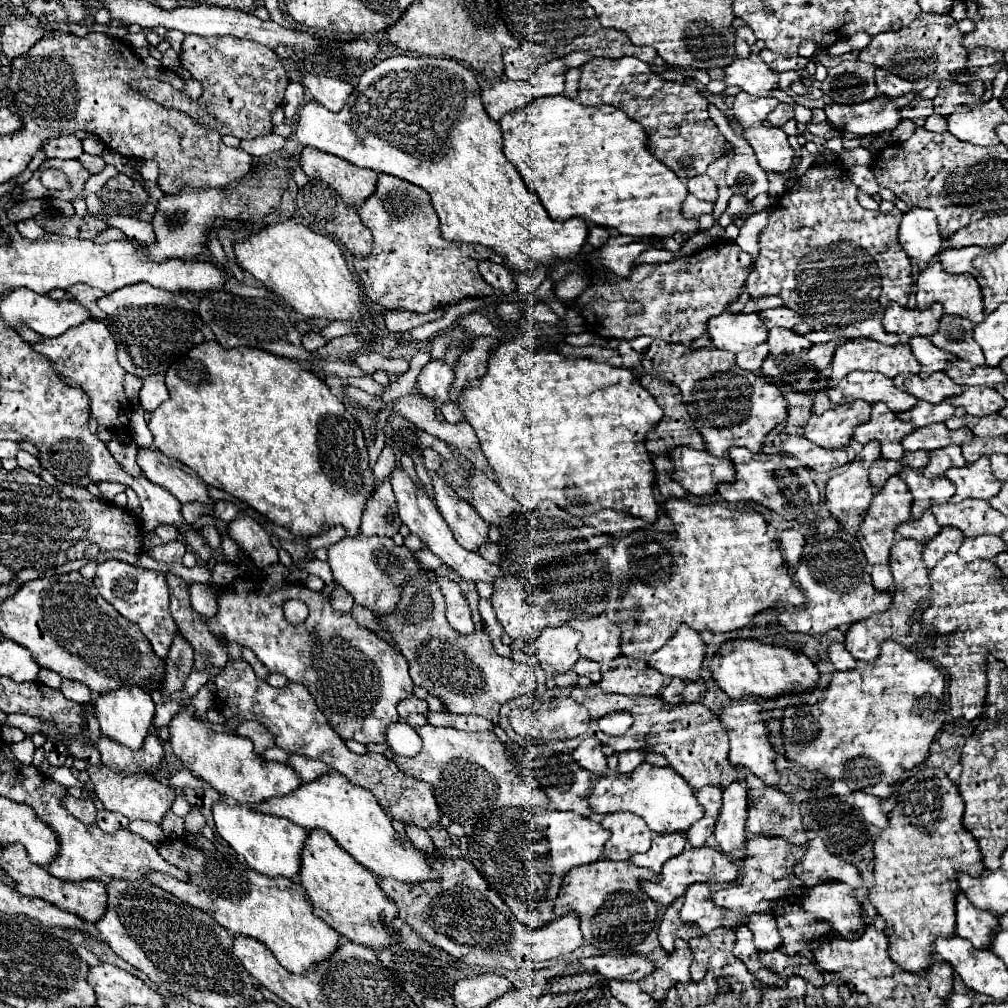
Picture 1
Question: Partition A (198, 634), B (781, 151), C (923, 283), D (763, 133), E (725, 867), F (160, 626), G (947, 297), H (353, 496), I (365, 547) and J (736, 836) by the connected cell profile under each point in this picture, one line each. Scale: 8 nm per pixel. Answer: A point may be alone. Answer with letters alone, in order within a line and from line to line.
A
B D
C G
E
F
H
I
J

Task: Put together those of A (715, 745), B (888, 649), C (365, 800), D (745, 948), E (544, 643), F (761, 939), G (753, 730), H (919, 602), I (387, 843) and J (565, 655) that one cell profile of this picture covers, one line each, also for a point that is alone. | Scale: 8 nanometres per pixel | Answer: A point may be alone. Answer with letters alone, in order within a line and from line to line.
A
B
C I
D
E J
F
G
H

